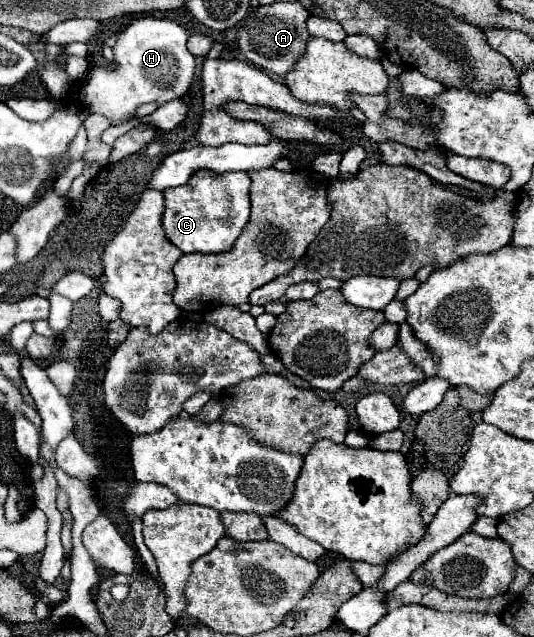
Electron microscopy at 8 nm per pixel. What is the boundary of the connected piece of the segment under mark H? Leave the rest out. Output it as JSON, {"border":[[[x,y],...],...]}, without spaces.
{"border":[[[156,17],[134,19],[122,33],[118,33],[118,39],[114,45],[114,61],[106,67],[104,65],[94,67],[84,77],[84,85],[80,89],[80,99],[82,99],[84,107],[90,113],[106,115],[112,125],[122,125],[134,117],[136,109],[142,103],[156,101],[162,105],[166,101],[172,101],[172,99],[184,95],[190,89],[192,77],[194,77],[194,55],[186,49],[186,41],[188,41],[186,29],[170,19],[156,19]]]}

